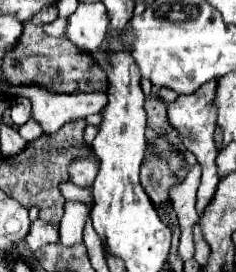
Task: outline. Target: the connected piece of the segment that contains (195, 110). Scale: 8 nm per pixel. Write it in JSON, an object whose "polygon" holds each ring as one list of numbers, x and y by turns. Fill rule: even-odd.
{"polygon":[[212,79,210,83,204,83,202,87,198,87,198,91,190,93,190,95,180,95,174,103,168,105,168,121,174,127,174,131,178,133,178,137,182,139,184,147,196,155,198,163,202,165,202,183,198,187,198,201,196,201,196,211,198,215,204,215,206,207,210,205,210,199,214,197,216,185,218,185,218,173,216,173,216,145,214,145,214,127,216,127,216,113,210,109,212,107,212,97,214,97,214,89,216,89,216,79]]}

